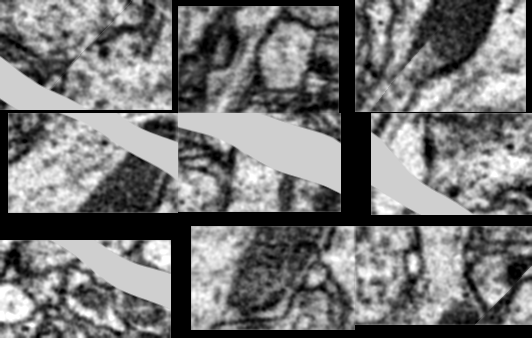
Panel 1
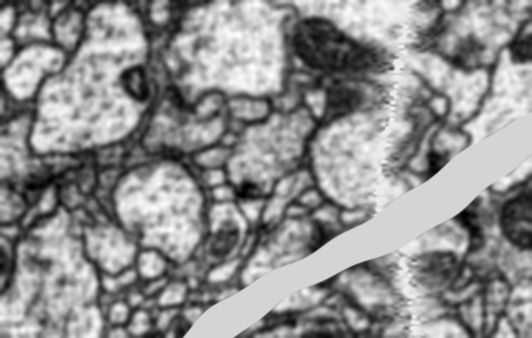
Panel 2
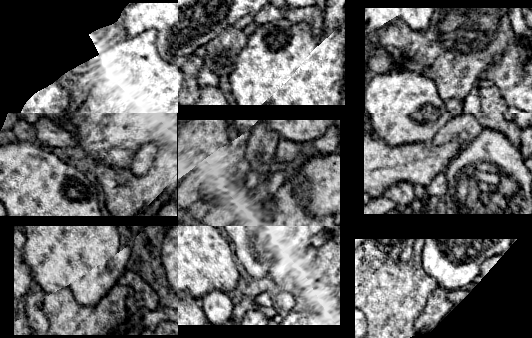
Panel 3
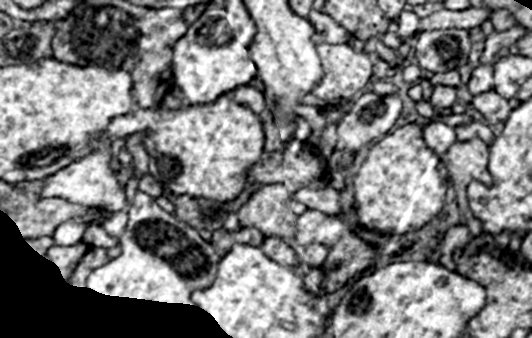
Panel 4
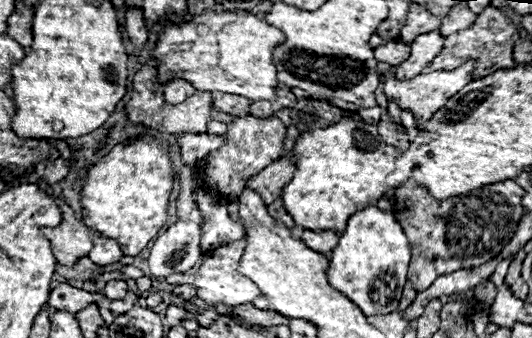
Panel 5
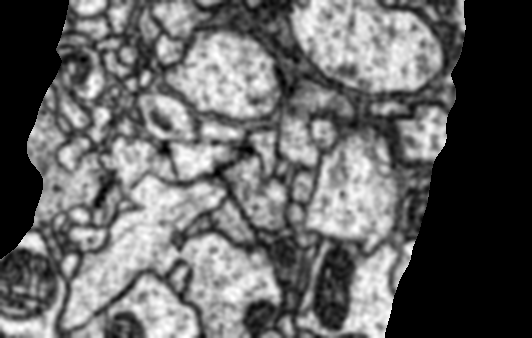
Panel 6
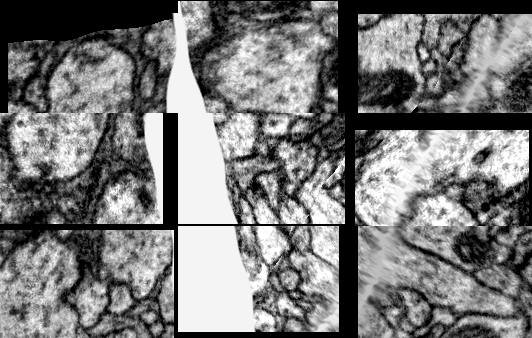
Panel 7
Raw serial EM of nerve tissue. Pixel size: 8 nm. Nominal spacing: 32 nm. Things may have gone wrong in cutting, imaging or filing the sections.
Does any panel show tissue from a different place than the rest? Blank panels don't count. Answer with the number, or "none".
1

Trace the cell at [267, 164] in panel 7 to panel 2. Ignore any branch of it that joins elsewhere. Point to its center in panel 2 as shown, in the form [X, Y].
[214, 157]

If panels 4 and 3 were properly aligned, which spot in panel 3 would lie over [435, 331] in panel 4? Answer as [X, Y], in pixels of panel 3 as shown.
[46, 256]

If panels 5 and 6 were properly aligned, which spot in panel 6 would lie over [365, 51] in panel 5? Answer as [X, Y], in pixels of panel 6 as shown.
[348, 327]

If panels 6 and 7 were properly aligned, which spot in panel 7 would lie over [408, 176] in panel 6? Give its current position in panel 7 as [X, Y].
[225, 25]

